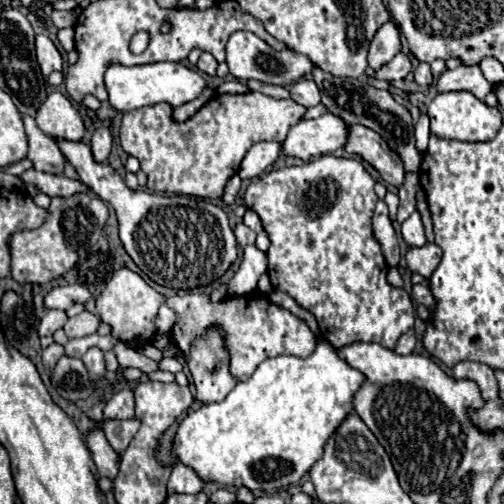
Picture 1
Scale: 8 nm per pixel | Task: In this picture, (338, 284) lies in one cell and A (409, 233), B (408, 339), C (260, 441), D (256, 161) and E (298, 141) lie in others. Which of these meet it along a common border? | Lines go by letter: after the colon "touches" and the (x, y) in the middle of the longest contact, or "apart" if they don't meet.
A: apart
B: touches (400, 336)
C: touches (328, 342)
D: touches (260, 174)
E: touches (320, 156)

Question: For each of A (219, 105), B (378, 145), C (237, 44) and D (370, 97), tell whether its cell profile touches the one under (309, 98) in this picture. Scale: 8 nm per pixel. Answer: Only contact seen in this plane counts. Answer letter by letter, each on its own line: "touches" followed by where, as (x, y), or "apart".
A: touches (298, 102)
B: apart
C: touches (299, 79)
D: touches (317, 86)

